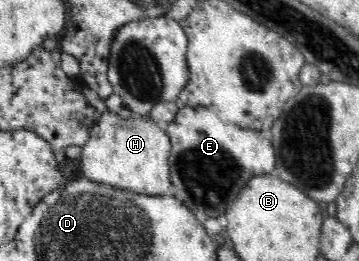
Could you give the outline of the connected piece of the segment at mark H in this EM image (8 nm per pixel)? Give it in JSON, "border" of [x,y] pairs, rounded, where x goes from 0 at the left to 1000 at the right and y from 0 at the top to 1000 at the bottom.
{"border":[[[290,425],[267,452],[245,544],[231,552],[223,644],[228,674],[256,697],[301,705],[407,751],[479,739],[471,667],[476,536],[412,441],[340,456],[334,441]]]}

